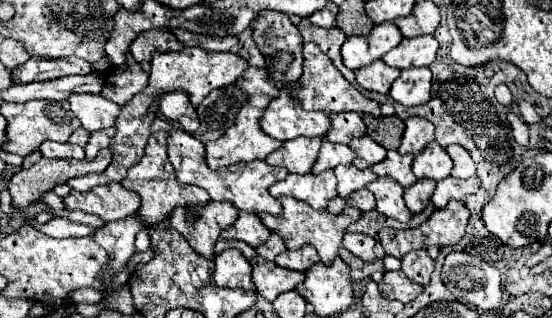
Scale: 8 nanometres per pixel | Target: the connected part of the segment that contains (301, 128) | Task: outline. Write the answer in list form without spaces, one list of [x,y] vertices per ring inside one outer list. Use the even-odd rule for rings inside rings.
[[[283,87],[263,112],[259,126],[275,140],[293,140],[299,136],[325,136],[329,130],[329,116],[321,112],[307,112],[291,97],[294,87]]]

